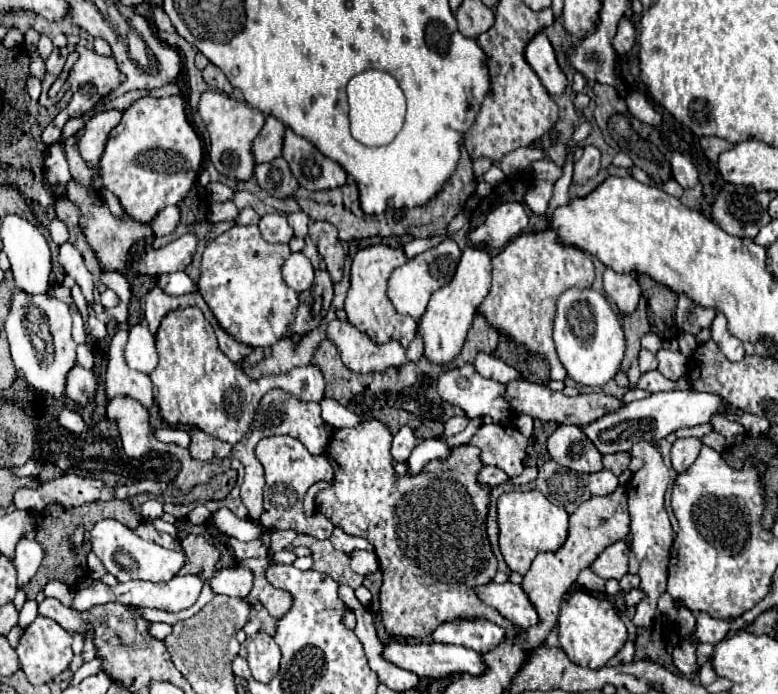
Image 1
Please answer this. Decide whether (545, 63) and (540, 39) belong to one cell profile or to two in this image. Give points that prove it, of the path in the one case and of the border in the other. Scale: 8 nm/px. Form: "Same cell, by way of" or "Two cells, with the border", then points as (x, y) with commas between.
Same cell, by way of (543, 53)

